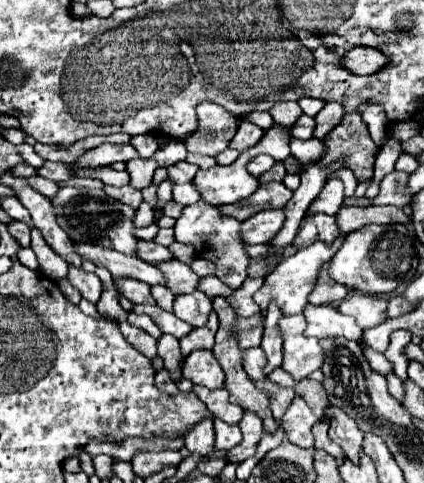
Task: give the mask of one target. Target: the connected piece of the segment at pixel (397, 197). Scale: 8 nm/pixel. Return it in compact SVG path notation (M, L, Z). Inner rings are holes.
M391 171L383 177L379 185L379 195L373 199L373 205L397 205L403 207L407 199L407 173Z

